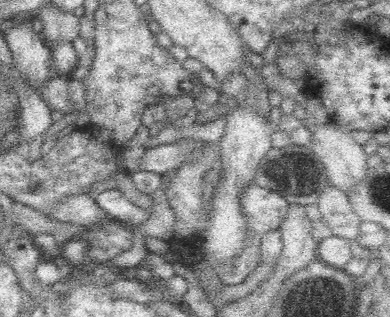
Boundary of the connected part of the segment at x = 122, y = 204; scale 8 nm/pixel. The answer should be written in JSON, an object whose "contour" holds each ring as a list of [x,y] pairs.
{"contour":[[[118,188],[106,189],[97,195],[95,200],[104,209],[107,217],[130,222],[134,226],[138,226],[150,216],[150,210],[133,204]]]}

